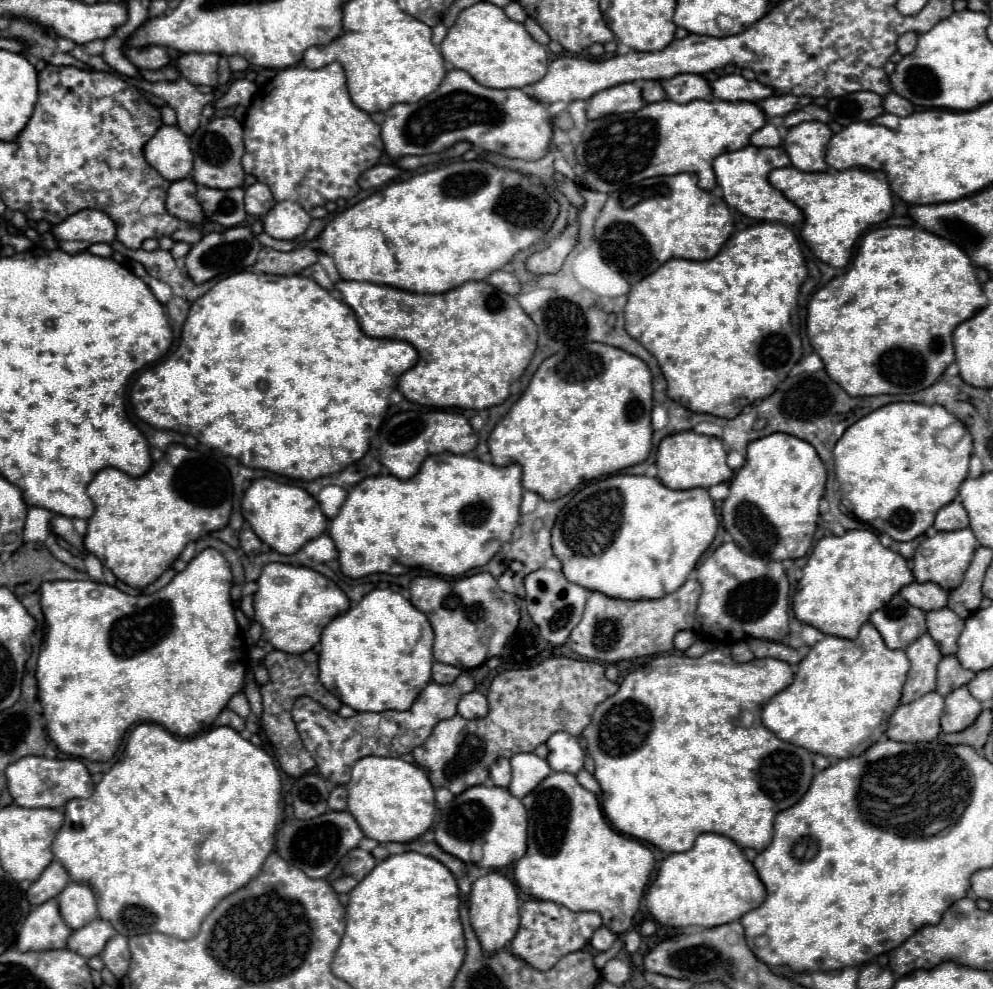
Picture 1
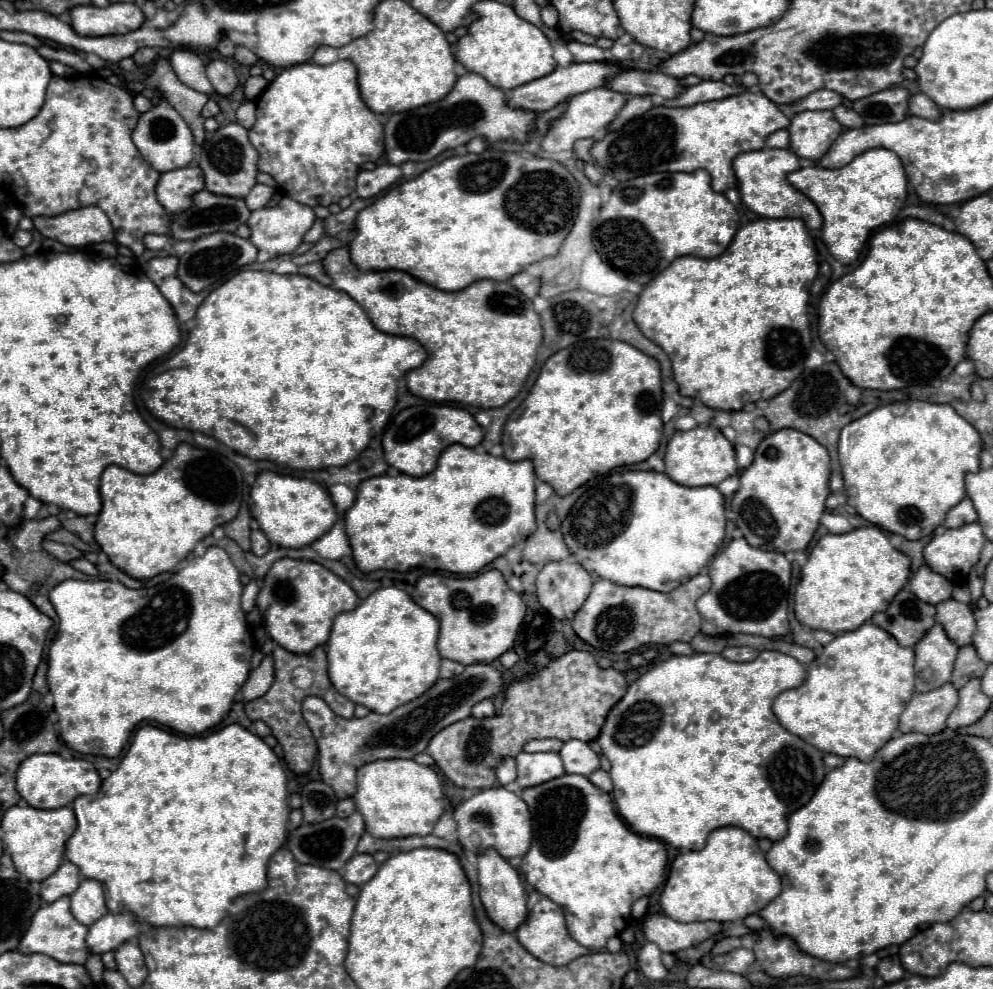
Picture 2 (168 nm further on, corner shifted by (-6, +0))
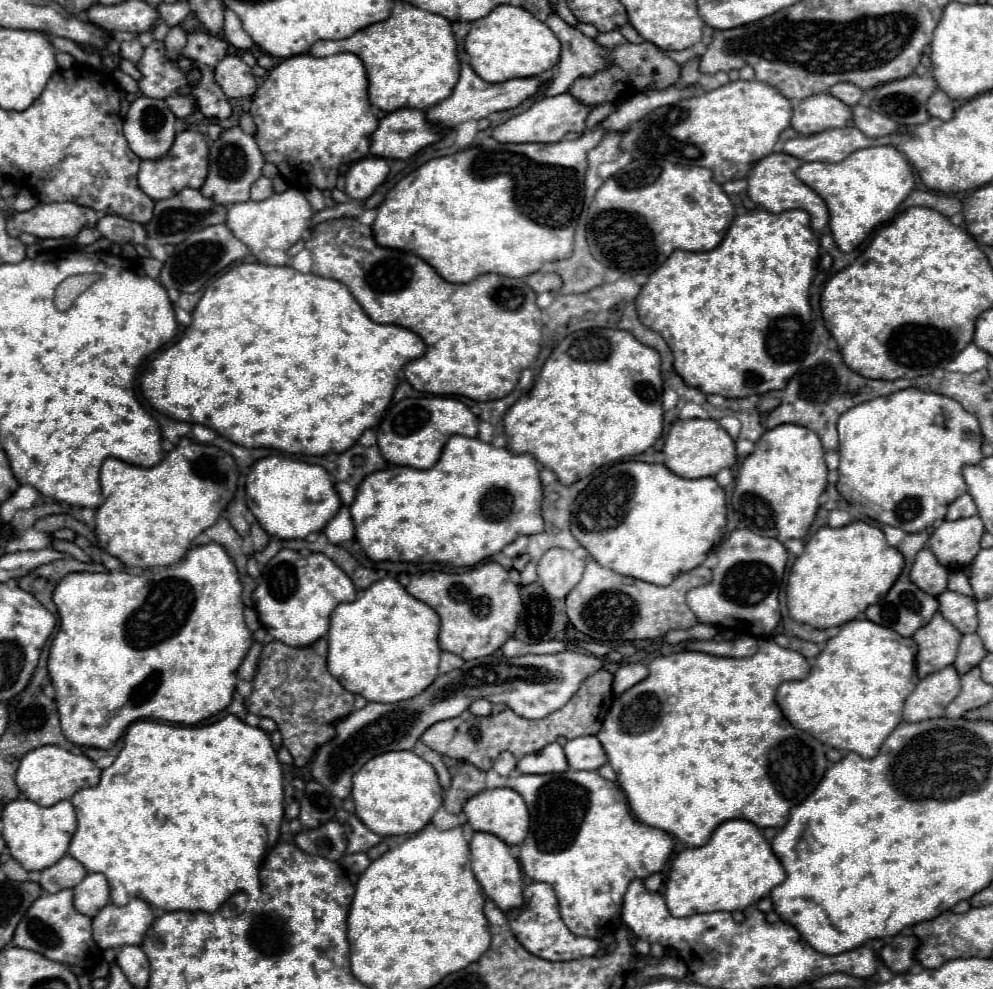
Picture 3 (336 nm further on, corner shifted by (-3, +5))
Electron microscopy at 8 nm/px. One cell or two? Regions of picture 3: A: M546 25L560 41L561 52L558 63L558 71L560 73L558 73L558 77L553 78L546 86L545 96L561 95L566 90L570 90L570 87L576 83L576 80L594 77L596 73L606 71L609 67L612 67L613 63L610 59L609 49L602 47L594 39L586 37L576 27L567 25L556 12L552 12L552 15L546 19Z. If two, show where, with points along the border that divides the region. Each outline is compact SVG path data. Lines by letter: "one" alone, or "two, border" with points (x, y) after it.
A: one

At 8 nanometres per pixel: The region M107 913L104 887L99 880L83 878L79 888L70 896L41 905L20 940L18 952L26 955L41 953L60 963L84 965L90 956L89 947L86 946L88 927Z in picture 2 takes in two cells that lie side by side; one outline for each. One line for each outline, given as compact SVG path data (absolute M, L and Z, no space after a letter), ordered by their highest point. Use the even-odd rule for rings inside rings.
M82 879L79 888L70 895L73 917L84 926L91 926L108 913L104 887L99 880Z
M63 896L56 902L43 903L33 915L30 926L20 940L18 952L23 954L41 953L64 964L84 965L90 956L86 946L88 926L77 921L70 910L70 896Z

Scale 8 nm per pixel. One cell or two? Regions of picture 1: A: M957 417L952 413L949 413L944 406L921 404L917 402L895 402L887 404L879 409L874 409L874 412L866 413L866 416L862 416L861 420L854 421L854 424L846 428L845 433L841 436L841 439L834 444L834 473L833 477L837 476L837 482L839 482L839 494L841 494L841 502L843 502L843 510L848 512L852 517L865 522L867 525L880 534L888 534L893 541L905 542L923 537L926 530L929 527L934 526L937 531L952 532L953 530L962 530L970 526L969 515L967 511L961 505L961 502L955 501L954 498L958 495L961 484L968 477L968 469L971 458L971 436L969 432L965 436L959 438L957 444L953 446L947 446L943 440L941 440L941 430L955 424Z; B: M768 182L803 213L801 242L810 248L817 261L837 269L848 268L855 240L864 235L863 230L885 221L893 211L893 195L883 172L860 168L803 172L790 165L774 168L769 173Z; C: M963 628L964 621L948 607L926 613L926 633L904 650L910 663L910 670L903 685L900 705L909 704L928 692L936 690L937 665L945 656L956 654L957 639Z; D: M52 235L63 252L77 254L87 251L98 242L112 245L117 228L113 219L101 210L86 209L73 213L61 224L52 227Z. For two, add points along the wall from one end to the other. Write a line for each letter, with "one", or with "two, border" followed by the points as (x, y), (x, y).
A: two, border (953, 498), (936, 513), (933, 525)
B: one
C: two, border (926, 633), (935, 642), (938, 650), (944, 656)
D: one

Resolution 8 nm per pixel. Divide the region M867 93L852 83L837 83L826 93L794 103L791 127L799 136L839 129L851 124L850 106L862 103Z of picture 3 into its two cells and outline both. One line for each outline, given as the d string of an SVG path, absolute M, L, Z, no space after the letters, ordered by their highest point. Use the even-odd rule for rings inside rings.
M837 83L837 85L829 88L828 93L849 106L862 103L863 99L860 99L860 97L866 97L867 95L867 93L859 89L857 85L852 85L852 83Z
M826 92L794 103L791 127L799 136L815 135L849 126L851 119L850 106Z

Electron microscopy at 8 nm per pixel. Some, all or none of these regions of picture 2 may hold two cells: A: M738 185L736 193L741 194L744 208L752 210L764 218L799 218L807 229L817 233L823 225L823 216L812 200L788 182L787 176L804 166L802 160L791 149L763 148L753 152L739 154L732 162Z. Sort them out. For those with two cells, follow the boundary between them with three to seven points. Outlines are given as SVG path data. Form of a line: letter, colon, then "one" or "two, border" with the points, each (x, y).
A: one

